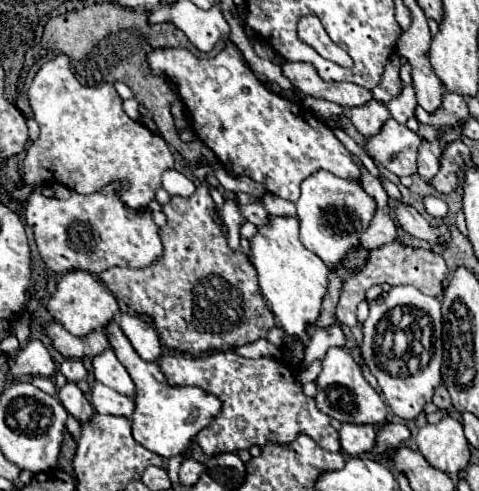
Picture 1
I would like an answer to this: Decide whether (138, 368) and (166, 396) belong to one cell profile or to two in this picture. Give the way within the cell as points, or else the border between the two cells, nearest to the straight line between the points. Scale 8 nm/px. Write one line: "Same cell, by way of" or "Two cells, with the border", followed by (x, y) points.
Same cell, by way of (157, 386)

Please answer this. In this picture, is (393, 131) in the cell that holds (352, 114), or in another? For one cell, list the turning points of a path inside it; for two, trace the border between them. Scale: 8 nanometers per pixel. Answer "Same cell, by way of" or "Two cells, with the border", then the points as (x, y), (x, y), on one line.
Two cells, with the border (366, 140), (371, 138), (371, 136), (378, 135), (378, 133), (382, 130), (382, 127), (386, 124), (386, 121), (390, 118)

